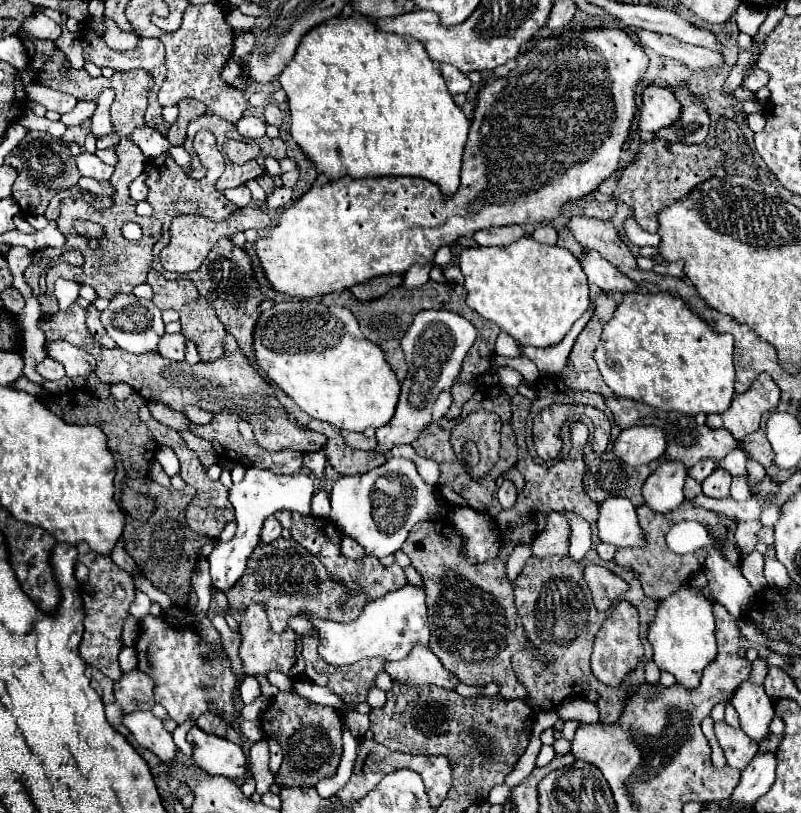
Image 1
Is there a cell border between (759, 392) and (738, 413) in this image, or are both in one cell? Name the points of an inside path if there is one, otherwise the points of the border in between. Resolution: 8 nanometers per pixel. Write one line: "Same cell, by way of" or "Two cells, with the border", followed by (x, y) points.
Same cell, by way of (740, 414)

